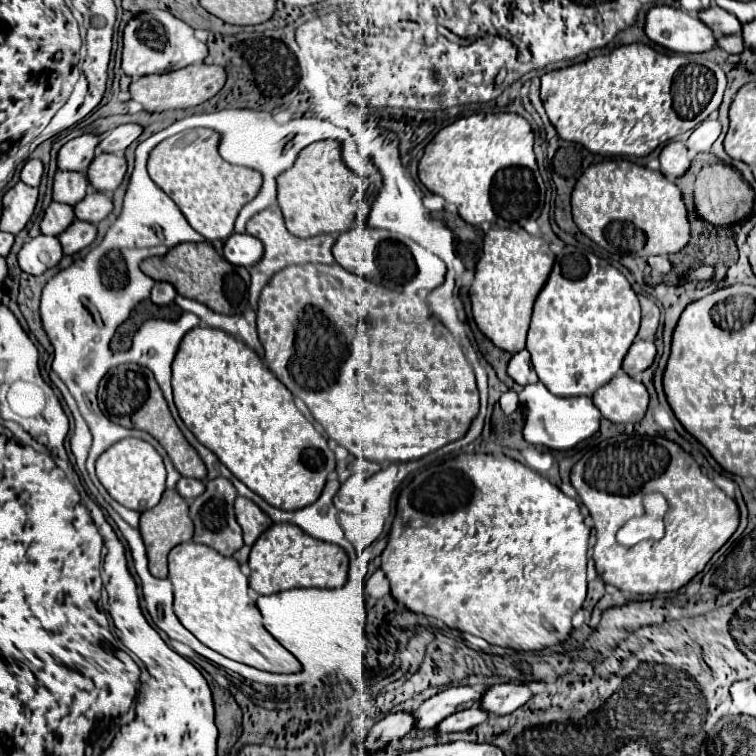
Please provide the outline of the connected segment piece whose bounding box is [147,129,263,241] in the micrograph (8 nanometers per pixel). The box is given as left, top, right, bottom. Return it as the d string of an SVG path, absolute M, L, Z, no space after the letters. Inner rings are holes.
M191 129L177 133L165 141L161 141L151 153L147 161L147 171L149 177L177 203L181 213L185 215L187 223L201 233L207 241L217 241L217 239L227 239L233 233L233 225L237 219L237 213L245 203L249 203L261 189L261 173L249 169L249 167L237 167L221 159L219 151L219 135L213 129Z

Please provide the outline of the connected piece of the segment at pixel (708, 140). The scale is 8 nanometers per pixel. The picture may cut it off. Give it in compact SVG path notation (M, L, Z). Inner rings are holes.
M707 119L703 121L687 139L687 149L691 153L699 153L699 151L709 151L711 145L715 143L715 139L721 133L721 123L717 119Z

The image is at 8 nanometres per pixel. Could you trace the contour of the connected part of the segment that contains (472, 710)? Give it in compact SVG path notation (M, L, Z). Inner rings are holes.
M469 707L469 709L463 709L459 713L449 715L445 721L439 723L437 729L445 731L445 733L451 733L451 731L469 731L475 725L483 723L485 717L487 717L487 711L483 711L479 707Z

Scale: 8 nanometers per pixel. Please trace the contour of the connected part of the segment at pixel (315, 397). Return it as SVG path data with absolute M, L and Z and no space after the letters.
M305 263L305 265L293 265L285 267L279 273L275 273L269 283L263 287L259 303L257 303L257 333L259 341L265 349L265 365L275 373L277 379L281 379L287 389L293 393L297 407L302 407L302 399L309 411L313 413L315 421L323 427L323 431L337 441L337 445L345 447L349 453L353 453L359 459L385 463L385 461L411 461L421 459L427 453L437 451L439 447L461 439L473 417L479 411L479 391L475 385L475 373L469 365L461 345L453 339L447 327L443 327L431 313L427 305L427 296L431 291L421 289L415 285L415 279L405 283L400 291L393 291L375 285L369 279L345 271L341 265L321 265L321 263Z

